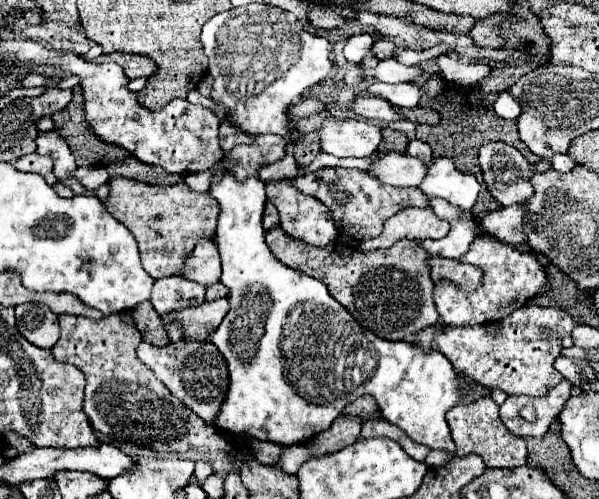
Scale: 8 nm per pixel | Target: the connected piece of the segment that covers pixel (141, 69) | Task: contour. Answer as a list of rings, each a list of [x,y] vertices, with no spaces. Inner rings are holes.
[[[112,52],[112,54],[102,54],[94,62],[118,62],[122,68],[126,68],[126,76],[134,78],[148,78],[150,72],[158,70],[158,64],[146,56],[138,54],[122,54],[122,52]]]

